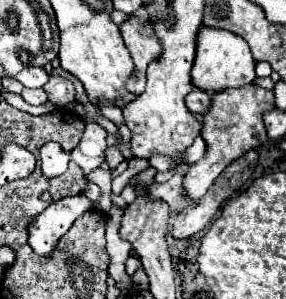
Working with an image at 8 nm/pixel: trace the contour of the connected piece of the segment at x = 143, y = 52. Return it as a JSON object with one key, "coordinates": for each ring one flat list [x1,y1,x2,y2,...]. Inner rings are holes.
{"coordinates":[[129,16,129,20,123,22,119,28,135,64,131,72,133,84,125,84,125,90,131,94,141,94,145,88,145,72,147,72,149,62,161,56,161,42,155,36,153,24,141,22,137,16]]}

